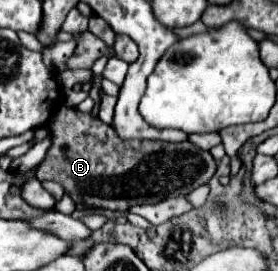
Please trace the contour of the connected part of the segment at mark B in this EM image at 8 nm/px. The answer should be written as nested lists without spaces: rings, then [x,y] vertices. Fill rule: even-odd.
[[[61,107],[51,125],[59,125],[59,133],[53,137],[53,145],[37,169],[39,181],[57,181],[73,197],[75,203],[87,203],[107,211],[127,211],[133,205],[159,203],[169,197],[187,195],[199,185],[205,185],[217,171],[217,163],[209,151],[199,149],[191,141],[183,143],[163,143],[163,141],[127,141],[117,137],[111,125],[105,125],[101,119],[93,119],[91,113],[81,113],[71,107]]]

